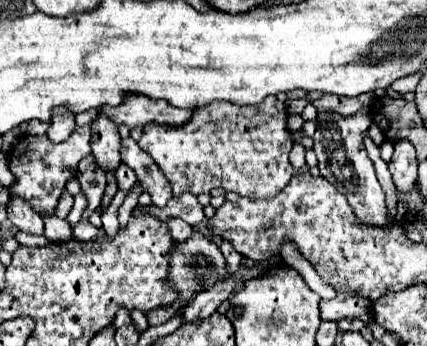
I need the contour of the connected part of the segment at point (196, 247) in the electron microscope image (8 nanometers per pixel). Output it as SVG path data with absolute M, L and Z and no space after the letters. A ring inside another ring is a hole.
M194 233L188 241L184 243L174 243L174 251L170 253L170 283L176 285L176 289L180 291L180 297L178 301L172 305L172 307L162 307L162 309L154 309L148 313L148 323L150 325L160 325L160 323L166 323L180 307L184 301L190 299L192 295L192 289L206 289L210 287L214 281L218 279L226 279L228 273L226 273L226 263L224 263L224 257L218 249L218 245L206 237L202 237L200 233ZM192 279L198 279L196 285L192 285Z

